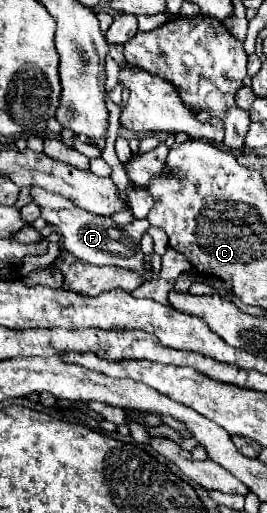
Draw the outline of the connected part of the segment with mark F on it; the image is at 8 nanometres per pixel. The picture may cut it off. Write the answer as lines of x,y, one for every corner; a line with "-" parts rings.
31,188
31,198
35,204
39,204
41,216
47,220
47,224
61,228
59,234
63,238
63,248
69,250
79,260
95,264
95,266
113,264
113,266
129,268
129,270
135,270
143,280
153,278
151,272
143,272
143,252
139,246
141,236
149,228
147,220
133,220
127,226
119,226
111,218
95,216
83,208
77,208
75,204
71,204
71,200
67,200
63,196
55,196
53,192
47,192
43,188

